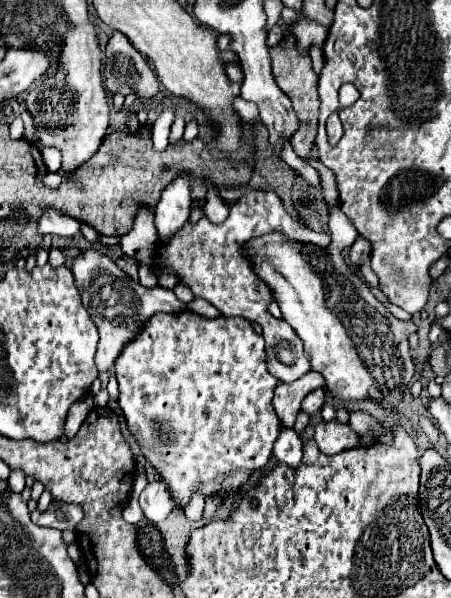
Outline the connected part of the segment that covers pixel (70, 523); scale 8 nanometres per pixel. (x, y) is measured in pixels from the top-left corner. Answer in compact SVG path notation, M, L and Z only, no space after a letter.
M53 501L47 511L37 515L37 523L41 527L53 527L53 529L75 529L75 525L83 519L83 509L73 503L61 503Z

